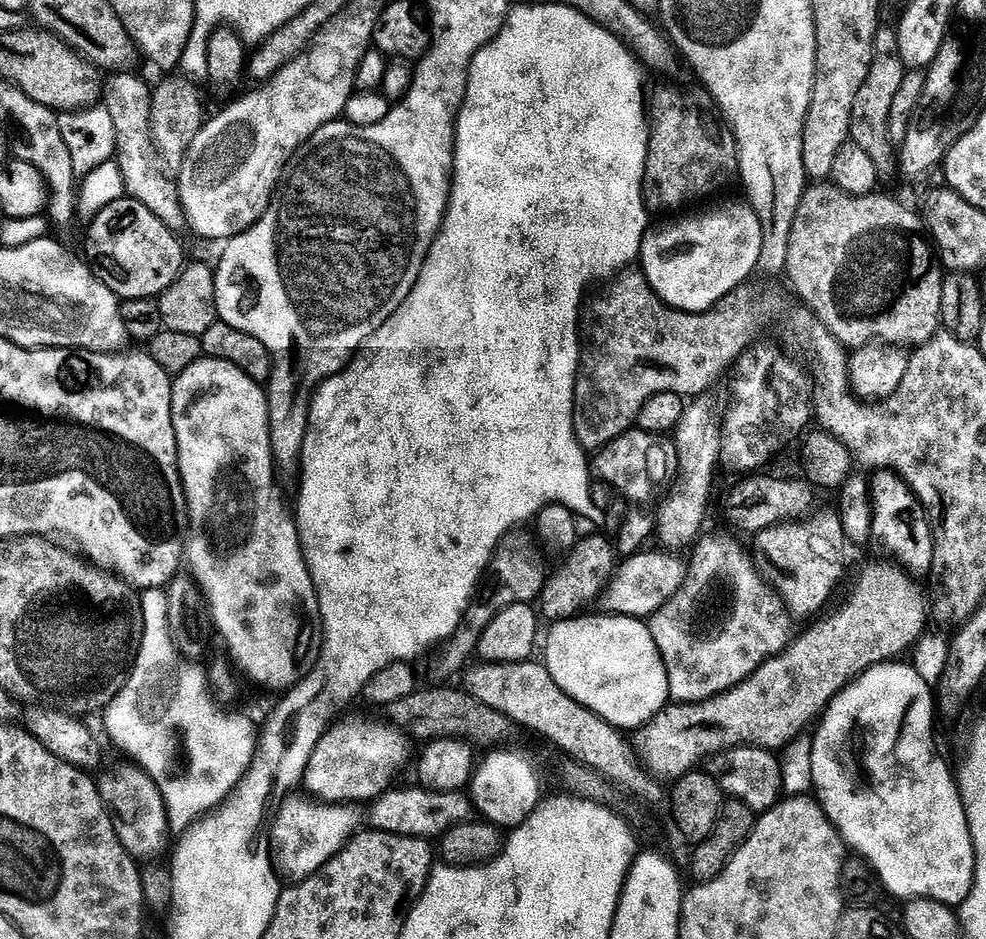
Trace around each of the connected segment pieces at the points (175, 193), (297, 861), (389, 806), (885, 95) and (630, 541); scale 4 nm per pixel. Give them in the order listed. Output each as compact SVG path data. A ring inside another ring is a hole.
M120 70L104 84L102 104L110 112L116 131L115 159L119 161L122 178L125 180L127 195L131 199L142 202L146 210L158 214L162 222L173 230L185 227L184 211L180 206L180 189L173 181L158 178L154 171L154 149L151 136L151 102L153 89L132 70ZM169 191L169 192L168 192ZM160 192L168 192L168 196L160 196Z
M296 800L282 805L272 824L272 866L281 877L292 876L288 878L293 881L302 880L320 869L352 839L357 827L356 820L348 809L351 807L327 802L311 803Z
M423 786L386 790L369 805L367 824L373 831L399 836L418 836L434 840L443 836L456 824L467 823L472 815L471 801L461 791L437 792Z
M880 26L877 30L873 64L870 66L869 74L866 75L861 89L855 95L850 137L851 143L862 146L862 150L868 148L866 154L874 158L876 171L884 178L893 175L889 168L884 168L884 160L888 160L888 145L890 145L888 123L890 122L890 106L894 102L892 92L898 92L906 71L903 60L899 57L896 31L897 29L892 26L890 28Z
M637 428L629 429L595 453L595 475L599 479L601 476L610 487L617 488L628 501L638 504L636 509L629 510L616 537L617 553L621 557L627 558L639 553L647 545L646 540L655 533L656 518L653 513L650 515L651 501L656 496L658 484L664 483L667 478L669 481L668 470L672 468L673 454L673 443L667 437Z

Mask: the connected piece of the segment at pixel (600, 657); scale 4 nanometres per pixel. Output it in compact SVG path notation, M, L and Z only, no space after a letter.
M607 614L597 620L573 618L557 620L548 632L548 641L543 641L542 663L550 670L550 678L562 686L570 698L574 698L582 706L586 706L594 714L598 714L606 722L621 730L639 730L654 719L669 703L668 671L664 665L662 654L650 634L647 623L643 619Z

